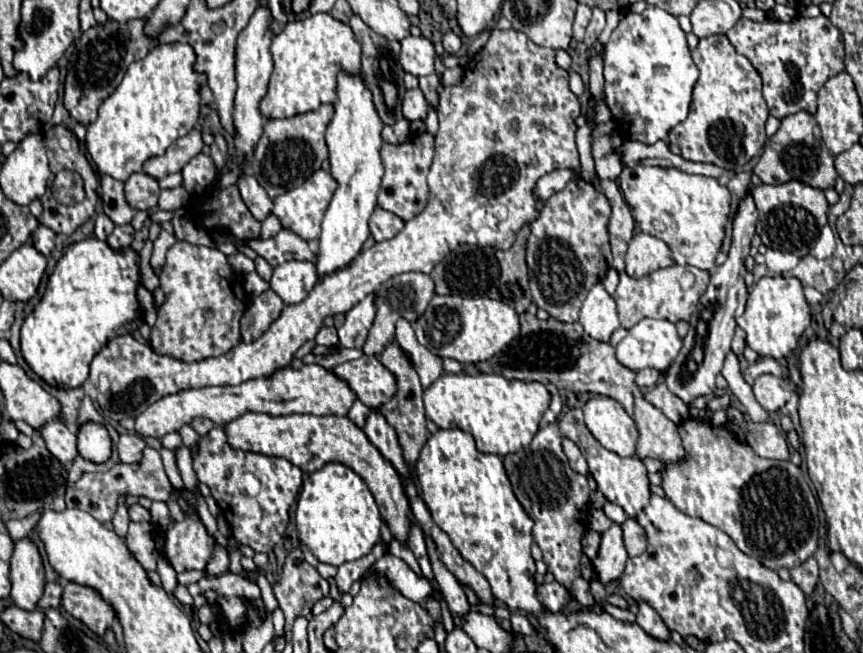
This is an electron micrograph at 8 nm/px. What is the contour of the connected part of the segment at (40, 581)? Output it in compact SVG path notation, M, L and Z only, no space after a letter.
M17 541L11 557L11 599L25 611L35 611L37 601L43 597L45 569L37 547L29 541Z

